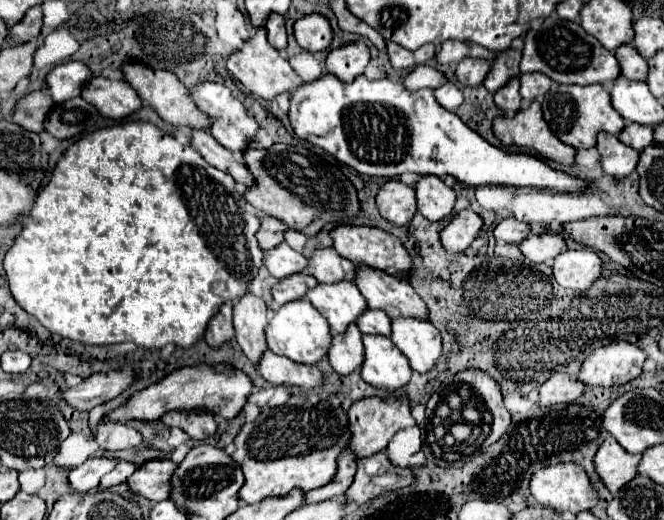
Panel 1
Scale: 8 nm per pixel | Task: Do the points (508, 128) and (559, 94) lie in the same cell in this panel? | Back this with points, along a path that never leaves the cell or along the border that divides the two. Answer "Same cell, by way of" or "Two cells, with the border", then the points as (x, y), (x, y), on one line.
Two cells, with the border (540, 100), (544, 119), (550, 126), (551, 132), (562, 143), (577, 149)

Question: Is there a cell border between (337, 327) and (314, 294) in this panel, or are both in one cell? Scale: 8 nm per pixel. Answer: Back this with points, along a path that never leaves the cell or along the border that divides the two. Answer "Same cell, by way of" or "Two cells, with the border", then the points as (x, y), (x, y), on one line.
Same cell, by way of (342, 311)

